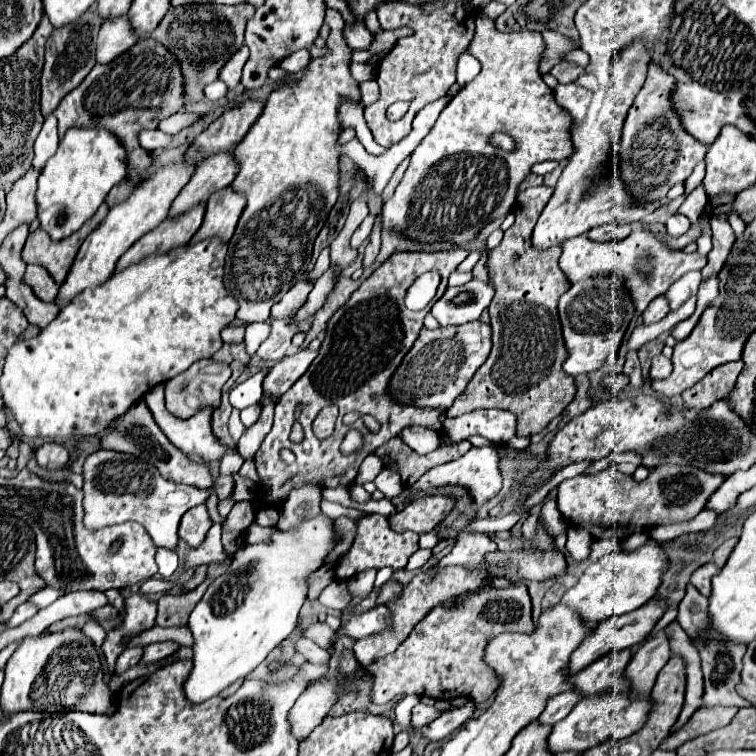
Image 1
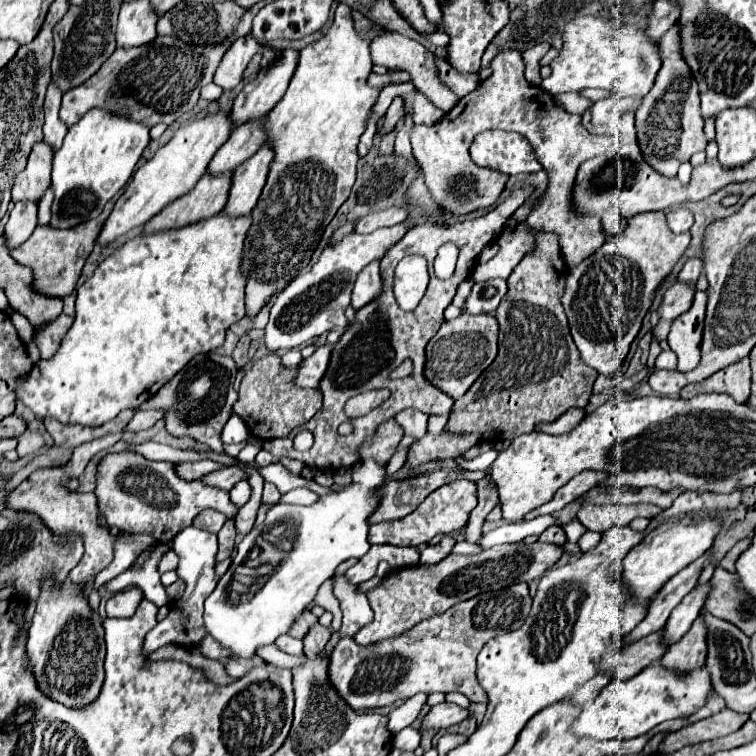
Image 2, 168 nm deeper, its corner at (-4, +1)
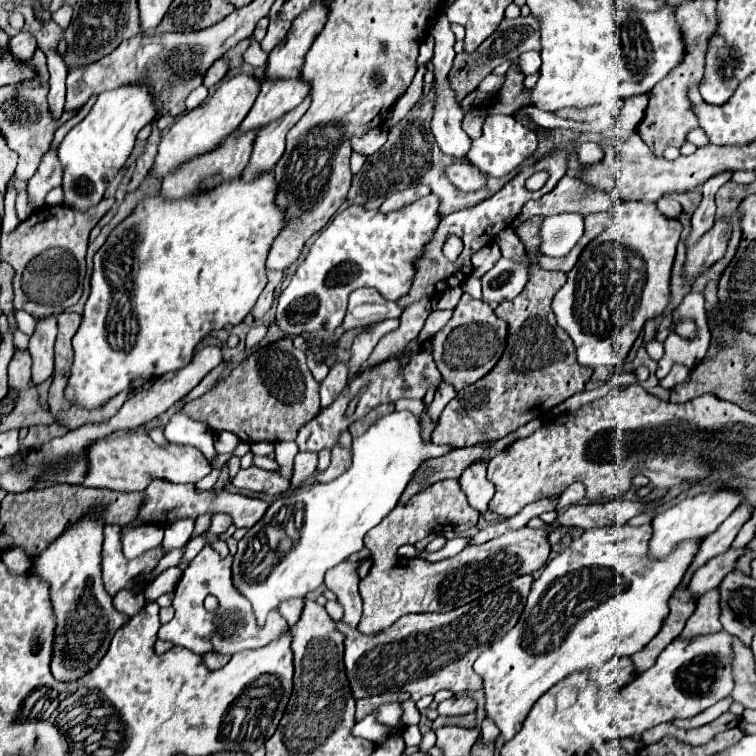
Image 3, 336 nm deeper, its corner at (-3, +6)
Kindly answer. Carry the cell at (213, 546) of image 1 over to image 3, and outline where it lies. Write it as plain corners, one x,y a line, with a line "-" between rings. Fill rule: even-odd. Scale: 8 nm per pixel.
209,543
207,547
203,547
203,551
199,551
199,555
183,571
183,577
175,587
173,609
175,609
175,617
169,623
161,625
159,639
171,641
173,645
185,647
197,655
207,653
207,651
233,655
243,649
265,647
267,643
283,635
283,631
287,631
289,627
287,621
277,611
267,617
267,625
263,629
255,625
251,605
247,603
247,599
243,599
237,593
237,589
231,583
231,561
221,559
219,553
-
207,593
219,599
219,609
215,613
207,613
203,609
203,599

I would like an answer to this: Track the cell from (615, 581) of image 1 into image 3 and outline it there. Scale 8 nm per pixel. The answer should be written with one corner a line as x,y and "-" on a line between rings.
721,489
721,491
713,491
713,493
699,493
695,497
687,497
683,501
679,501
677,505
665,509
663,513
655,515
653,519
653,537
649,541
649,555
655,559
667,557
671,555
671,551
689,539
703,539
709,533
713,533
741,503
741,495
737,491
731,489

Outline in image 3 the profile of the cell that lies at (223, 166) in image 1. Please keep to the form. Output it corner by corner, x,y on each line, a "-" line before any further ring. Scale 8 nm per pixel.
299,79
263,83
255,105
251,107
247,117
241,121
237,133
257,131
267,123
283,117
307,97
307,91
309,91
309,85
301,83

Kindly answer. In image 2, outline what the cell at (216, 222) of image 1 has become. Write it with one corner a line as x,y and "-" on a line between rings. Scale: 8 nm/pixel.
264,144
252,158
240,164
240,168
234,170
234,182
230,188
228,204
224,208
230,216
250,214
252,208
258,202
258,196
266,184
268,168
274,158
274,150
270,144

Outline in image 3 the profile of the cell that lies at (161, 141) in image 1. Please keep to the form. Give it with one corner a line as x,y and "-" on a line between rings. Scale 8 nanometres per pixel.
127,85
99,93
89,115
77,123
59,145
59,161
63,167
63,205
77,211
87,211
97,205
103,199
111,177
115,177
129,159
137,133
151,123
153,117
155,105
143,85

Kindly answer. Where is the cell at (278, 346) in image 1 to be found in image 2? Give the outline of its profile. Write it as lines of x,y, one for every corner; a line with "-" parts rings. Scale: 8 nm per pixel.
400,222
390,228
378,228
370,234
358,234
356,230
346,234
340,242
328,240
326,248
320,254
320,260
312,266
310,272
298,274
278,296
270,310
270,322
266,326
266,346
270,352
284,352
310,340
316,340
324,332
330,332
336,326
346,324
346,308
350,304
350,294
356,282
356,276
374,260
382,260
402,236
414,228
414,222

